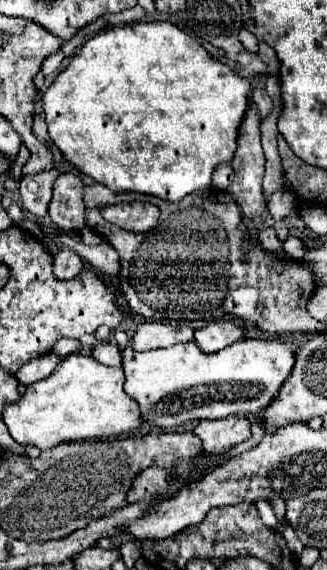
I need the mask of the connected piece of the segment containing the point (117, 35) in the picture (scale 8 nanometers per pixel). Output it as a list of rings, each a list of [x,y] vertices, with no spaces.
[[[136,22],[136,24],[126,24],[126,26],[114,26],[110,30],[106,28],[100,34],[96,34],[94,38],[90,38],[80,48],[80,52],[70,60],[68,68],[56,76],[54,84],[42,96],[42,102],[44,102],[48,132],[54,140],[54,144],[62,150],[64,158],[68,162],[72,162],[74,166],[78,166],[84,174],[88,174],[96,182],[112,188],[114,192],[120,192],[120,190],[122,192],[144,192],[144,194],[152,194],[152,196],[158,196],[158,198],[170,200],[170,202],[178,202],[184,196],[188,196],[190,192],[208,188],[212,182],[212,172],[216,170],[216,166],[220,162],[222,164],[232,162],[236,144],[238,144],[238,128],[244,122],[244,112],[248,110],[248,100],[250,100],[248,92],[250,90],[252,88],[250,88],[248,78],[238,76],[230,66],[216,60],[210,52],[206,52],[206,48],[202,44],[198,44],[192,36],[182,32],[172,22]]]

